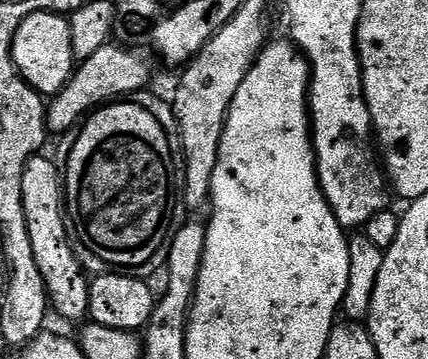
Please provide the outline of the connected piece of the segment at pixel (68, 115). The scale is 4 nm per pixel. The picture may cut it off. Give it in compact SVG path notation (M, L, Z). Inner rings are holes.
M109 43L94 51L90 59L79 62L75 66L72 78L64 85L64 90L51 98L47 106L46 120L49 130L53 134L64 133L76 120L79 122L85 114L95 110L101 103L123 98L120 97L123 93L135 95L141 92L148 81L148 61L143 55L145 56L143 52L135 48L125 47L120 43Z

